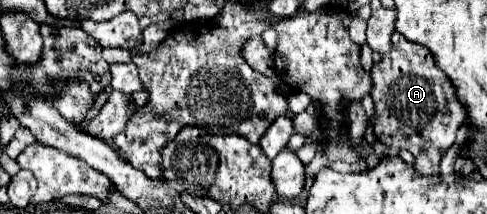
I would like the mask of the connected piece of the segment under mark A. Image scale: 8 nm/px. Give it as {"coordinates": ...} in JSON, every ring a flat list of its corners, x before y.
{"coordinates":[[399,32,393,34,393,50,373,64,371,70,373,90,371,98,377,106,375,136,385,146,409,150,415,156,415,164,439,166,441,156,455,142,455,132,467,116,467,108,457,98,455,86,435,64,433,54,417,44,405,40]]}

